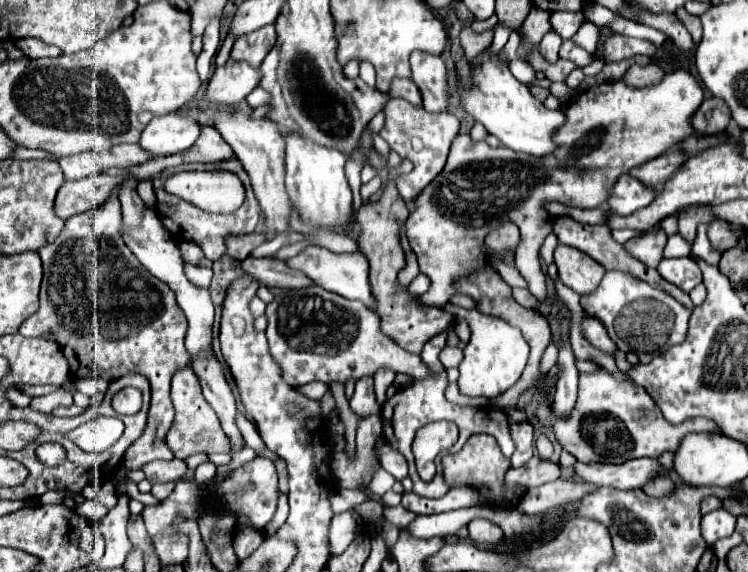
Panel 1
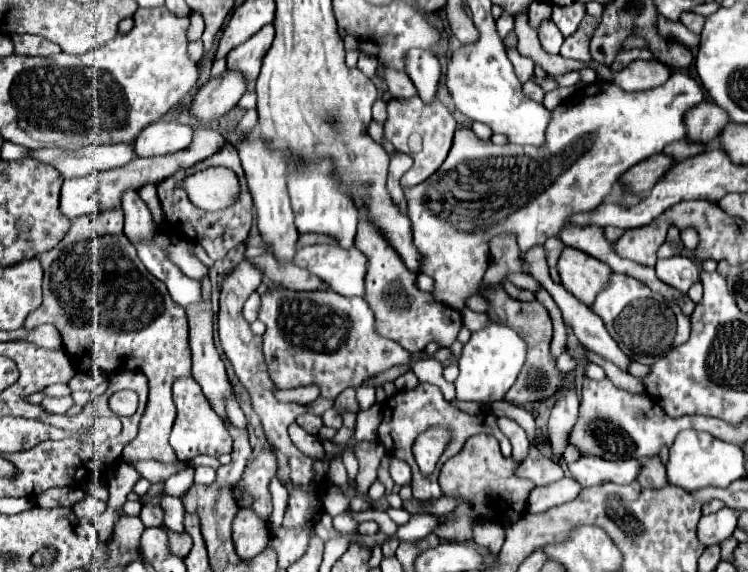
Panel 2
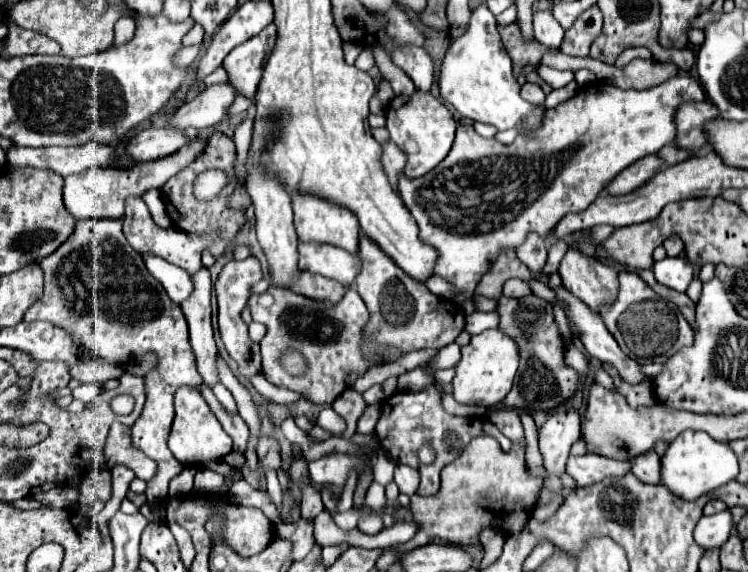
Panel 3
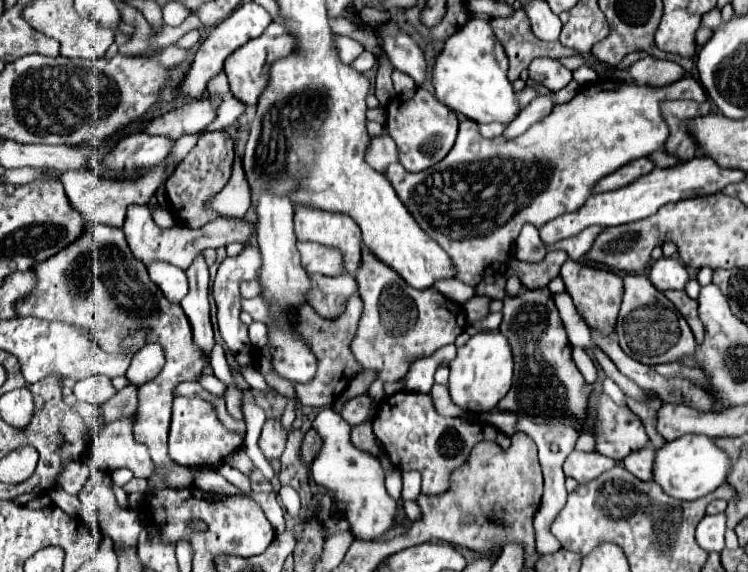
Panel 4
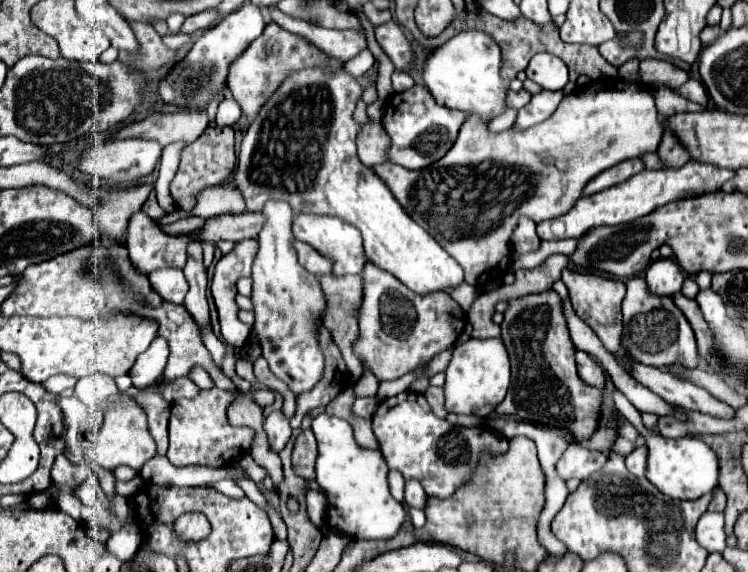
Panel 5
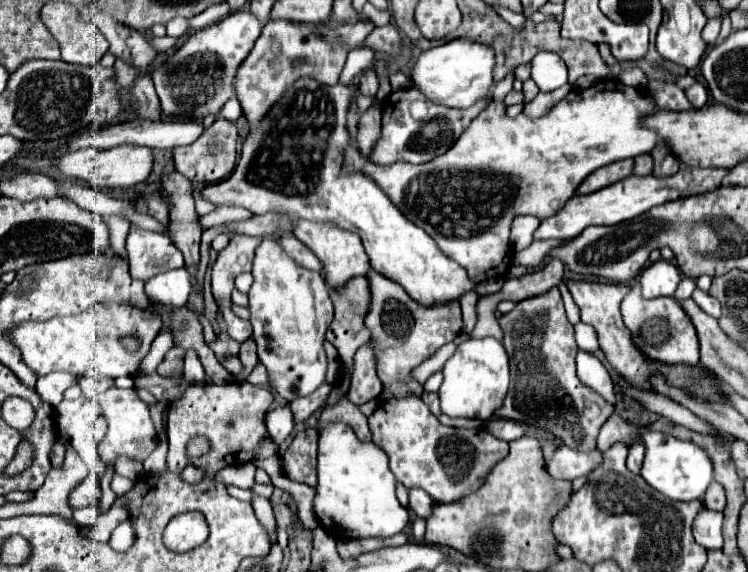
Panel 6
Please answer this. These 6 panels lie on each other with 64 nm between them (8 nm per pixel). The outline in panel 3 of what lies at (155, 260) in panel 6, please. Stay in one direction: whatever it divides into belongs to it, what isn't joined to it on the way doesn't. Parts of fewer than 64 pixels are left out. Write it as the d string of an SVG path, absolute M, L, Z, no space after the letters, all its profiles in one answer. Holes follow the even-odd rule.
M130 198L126 202L126 214L124 214L124 234L130 242L130 246L138 252L138 254L154 254L160 256L180 268L184 268L188 274L194 274L200 270L202 262L200 262L200 254L208 248L208 244L212 244L212 240L218 236L218 232L210 232L206 236L200 234L186 234L180 232L178 228L160 228L154 224L146 204L142 198Z

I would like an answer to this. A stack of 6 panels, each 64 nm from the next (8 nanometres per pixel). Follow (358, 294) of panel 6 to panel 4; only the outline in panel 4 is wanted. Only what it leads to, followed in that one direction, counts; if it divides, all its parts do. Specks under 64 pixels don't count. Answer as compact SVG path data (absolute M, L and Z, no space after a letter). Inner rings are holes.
M312 274L312 290L308 292L308 302L320 316L340 316L344 312L344 304L352 294L358 292L358 284L352 274L344 276L322 276L322 274Z

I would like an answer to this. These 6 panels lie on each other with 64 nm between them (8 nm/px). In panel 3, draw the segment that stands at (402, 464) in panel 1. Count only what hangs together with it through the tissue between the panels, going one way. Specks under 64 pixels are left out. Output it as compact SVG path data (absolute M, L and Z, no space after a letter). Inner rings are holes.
M396 466L394 480L396 480L396 484L398 484L398 488L400 488L402 494L414 496L416 488L420 484L420 474L418 474L418 470L414 470L410 466Z

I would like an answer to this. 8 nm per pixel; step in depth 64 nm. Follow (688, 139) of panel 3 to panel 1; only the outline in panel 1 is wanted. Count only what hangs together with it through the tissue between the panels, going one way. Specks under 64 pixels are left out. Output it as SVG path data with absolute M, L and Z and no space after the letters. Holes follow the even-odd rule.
M708 98L700 104L696 116L692 116L692 126L700 136L716 136L716 132L724 132L730 122L730 108L716 98Z

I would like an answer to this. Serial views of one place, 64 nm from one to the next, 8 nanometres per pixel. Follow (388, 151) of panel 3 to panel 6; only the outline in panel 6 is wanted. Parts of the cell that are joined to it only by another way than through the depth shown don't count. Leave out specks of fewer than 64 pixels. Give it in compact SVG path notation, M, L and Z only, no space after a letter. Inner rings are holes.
M370 106L362 118L360 118L360 130L356 136L356 146L360 148L360 152L364 156L370 154L374 142L380 138L380 118L382 118L382 110L380 106Z

